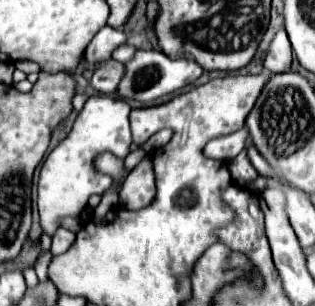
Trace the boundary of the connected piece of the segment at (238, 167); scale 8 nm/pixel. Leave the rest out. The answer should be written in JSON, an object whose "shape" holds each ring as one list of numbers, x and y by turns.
{"shape":[[246,149,236,157,236,159,232,159,230,163,228,163,228,169,230,169,230,173,232,173,232,179,240,185,240,187,246,187,246,185,250,185,252,181,256,181,258,177,260,177,260,173,252,167,252,163,248,161,248,157,246,157]]}

